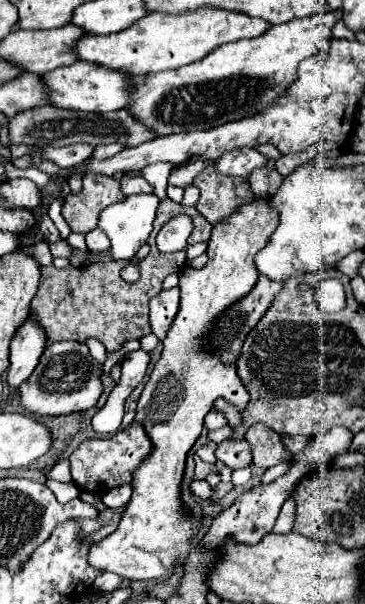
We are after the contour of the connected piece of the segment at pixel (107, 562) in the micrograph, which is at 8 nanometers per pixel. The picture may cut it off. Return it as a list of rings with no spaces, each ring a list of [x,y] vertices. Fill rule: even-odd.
[[[253,197],[233,215],[217,221],[209,239],[209,261],[201,269],[186,267],[179,277],[181,307],[163,341],[165,349],[157,361],[137,405],[137,421],[153,441],[153,453],[133,473],[133,495],[121,517],[119,527],[101,543],[89,549],[89,565],[101,571],[117,573],[125,579],[161,579],[169,571],[185,565],[191,537],[197,533],[201,519],[193,519],[181,507],[179,485],[183,479],[185,457],[203,429],[203,419],[217,397],[231,397],[239,413],[247,409],[249,393],[245,391],[233,365],[223,365],[219,357],[207,353],[205,335],[217,315],[227,305],[245,297],[257,283],[259,271],[255,255],[263,249],[275,231],[277,209],[269,199]]]

